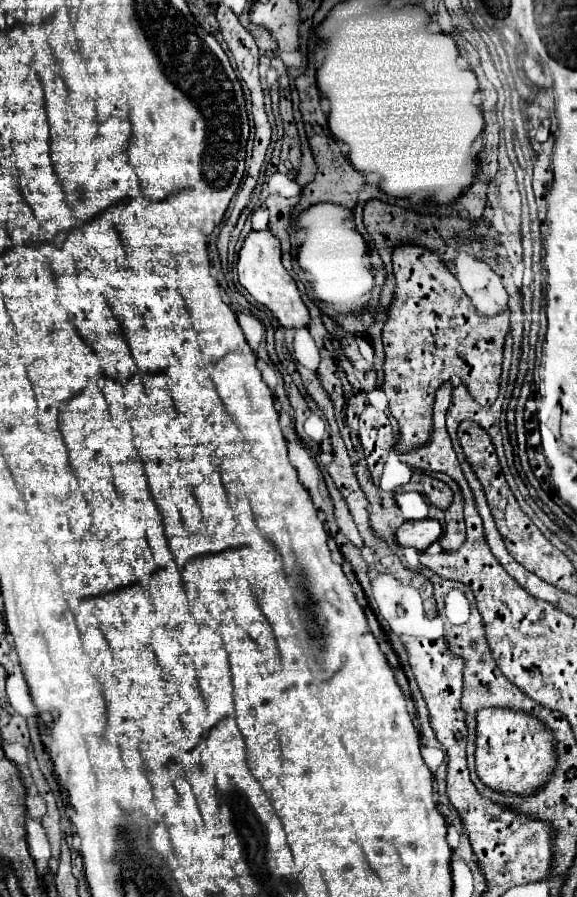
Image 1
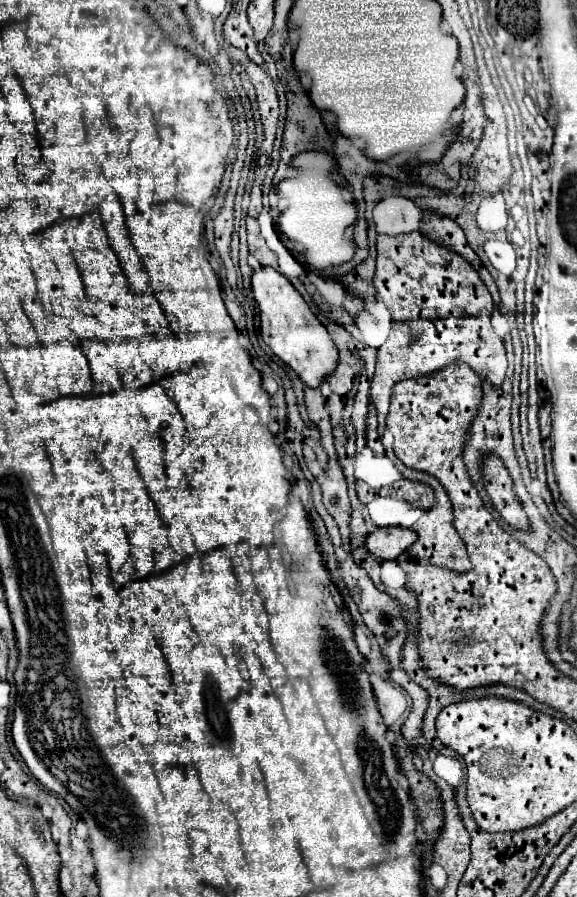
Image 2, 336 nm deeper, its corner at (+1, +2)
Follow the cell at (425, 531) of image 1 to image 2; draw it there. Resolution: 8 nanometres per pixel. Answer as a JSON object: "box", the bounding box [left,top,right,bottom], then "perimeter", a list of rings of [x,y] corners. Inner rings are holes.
{"box":[364,527,416,561],"perimeter":[[[382,527],[366,537],[364,547],[376,559],[390,561],[390,559],[396,559],[398,555],[402,555],[412,545],[412,541],[416,541],[416,533],[412,533],[412,529]]]}

